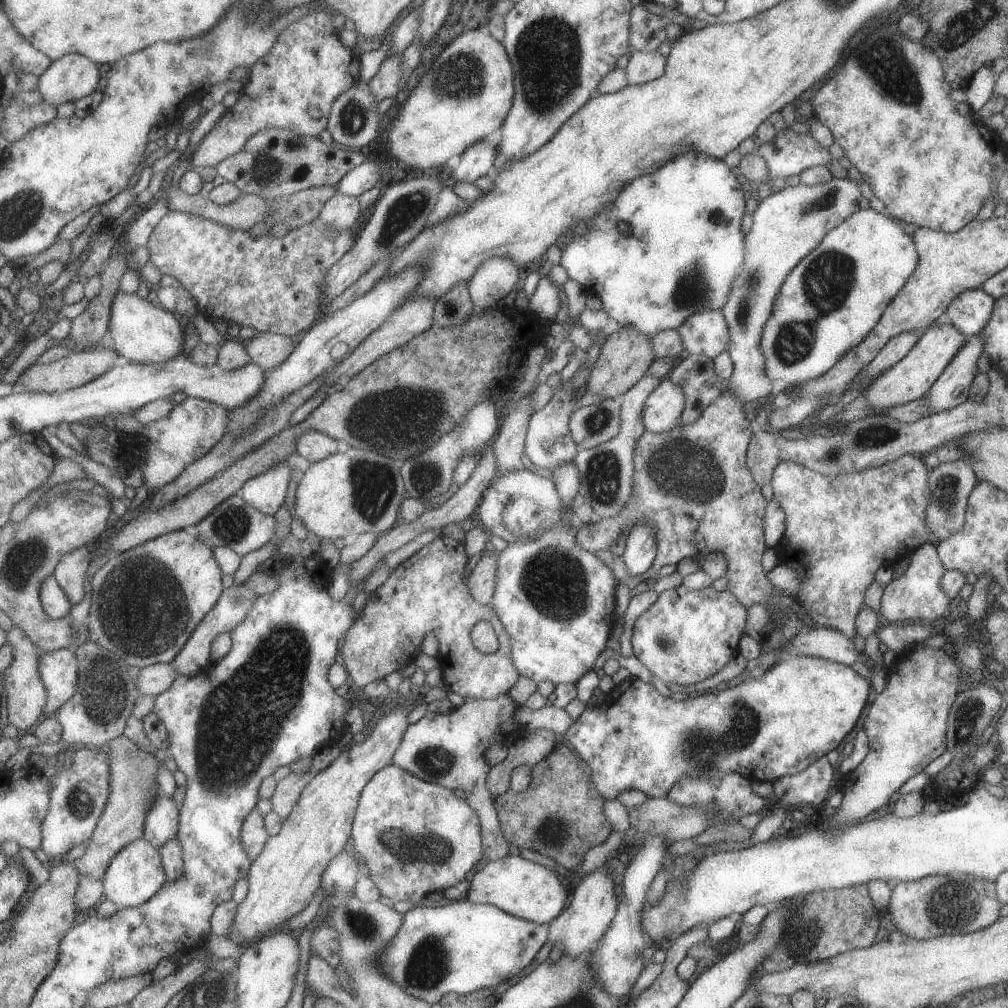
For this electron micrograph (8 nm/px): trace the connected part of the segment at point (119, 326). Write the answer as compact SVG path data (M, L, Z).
M118 292L112 306L108 340L113 347L130 362L141 364L165 364L177 358L185 348L182 319L152 302L140 298L136 293Z

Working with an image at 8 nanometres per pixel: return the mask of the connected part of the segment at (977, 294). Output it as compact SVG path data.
M981 288L967 289L959 292L949 302L944 314L949 316L949 324L965 337L977 334L987 324L993 310L993 302L994 298Z

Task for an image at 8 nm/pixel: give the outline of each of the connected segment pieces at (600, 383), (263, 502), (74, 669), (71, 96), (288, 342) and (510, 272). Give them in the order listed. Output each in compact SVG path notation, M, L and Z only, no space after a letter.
M619 326L618 331L615 331L606 336L599 355L592 366L590 379L583 388L584 391L603 396L605 399L619 398L625 391L630 390L638 380L642 379L650 368L650 364L655 360L654 350L651 346L651 337L647 338L645 334L637 332L633 326Z
M289 462L277 464L257 478L251 478L240 490L240 496L263 514L277 514L287 500L289 484L293 478L293 466Z
M73 649L43 652L39 672L48 690L46 716L55 716L79 692L79 658Z
M71 53L53 61L40 76L39 92L47 104L61 106L89 96L97 90L101 70L95 61L79 53Z
M257 331L247 340L246 347L252 358L252 363L261 366L263 370L273 370L295 352L298 344L290 335L278 335Z
M497 256L485 260L470 284L474 310L481 311L487 306L495 309L497 302L517 288L521 272L522 268L511 258Z

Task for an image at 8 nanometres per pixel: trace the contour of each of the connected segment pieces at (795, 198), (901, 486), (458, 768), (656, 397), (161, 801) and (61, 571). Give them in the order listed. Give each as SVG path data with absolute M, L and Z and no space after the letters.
M835 177L815 186L800 182L797 186L785 185L781 191L773 194L763 192L757 210L752 214L751 228L744 235L744 263L731 284L725 306L720 310L729 330L726 351L733 365L726 389L739 402L765 400L770 395L771 383L763 374L764 356L760 350L760 340L781 282L829 230L860 209L858 203L861 198L859 187L854 182Z
M903 454L891 462L885 462L877 468L867 468L861 472L849 472L849 474L841 474L837 478L827 478L819 472L813 472L805 466L798 465L796 462L776 461L775 466L767 473L767 482L772 488L772 498L777 502L779 508L784 513L784 532L781 539L776 544L776 556L778 564L785 564L788 568L792 568L796 573L798 580L797 591L794 595L789 595L785 591L779 589L783 596L790 596L796 602L796 606L801 608L806 614L809 615L814 626L821 626L825 628L832 628L853 639L855 634L854 622L859 614L859 610L863 608L863 594L869 584L874 580L876 570L885 564L888 567L894 567L900 561L902 555L908 556L916 547L923 544L931 543L931 534L927 530L925 524L925 508L927 506L927 496L929 496L929 488L927 488L927 476L929 476L930 469L925 465L922 456Z
M505 692L495 700L467 698L463 706L452 708L448 714L429 711L423 718L409 726L401 748L393 759L393 765L400 766L427 782L437 783L453 790L462 788L471 808L479 813L484 858L477 869L468 875L470 881L488 861L509 856L511 842L503 834L496 798L487 784L492 766L486 756L487 750L493 744L516 744L516 741L527 733L529 729L519 727L515 720L518 708L519 704L511 698L510 692Z
M668 378L660 379L657 388L645 398L641 408L641 422L647 432L667 432L679 427L685 399L681 388L677 388Z
M162 791L157 792L155 804L147 814L144 837L157 848L178 838L180 828L180 808L172 796L167 797Z
M87 544L79 550L65 554L54 572L55 578L59 580L73 605L83 602L86 596L85 579L91 558L93 558L93 546Z

